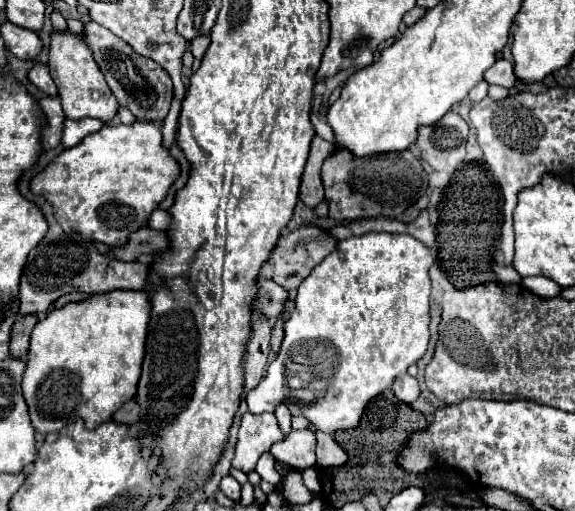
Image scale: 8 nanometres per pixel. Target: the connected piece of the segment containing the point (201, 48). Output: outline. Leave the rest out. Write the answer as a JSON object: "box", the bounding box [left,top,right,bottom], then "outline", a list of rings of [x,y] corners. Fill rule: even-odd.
{"box":[190,36,210,60],"outline":[[[206,36],[206,38],[194,38],[194,40],[192,40],[190,50],[192,50],[192,54],[194,54],[194,58],[196,58],[196,60],[200,60],[200,58],[204,56],[204,52],[206,52],[208,44],[210,44],[210,38],[208,38],[208,36]]]}

